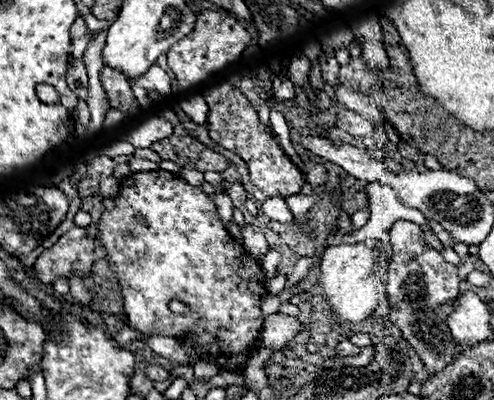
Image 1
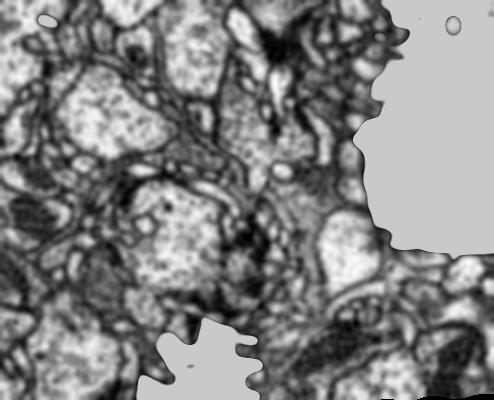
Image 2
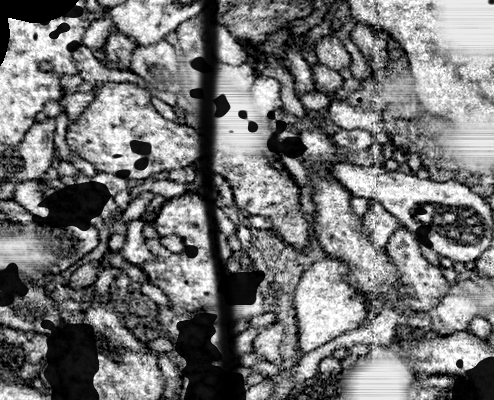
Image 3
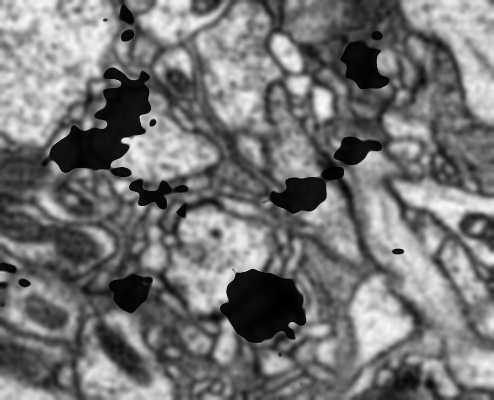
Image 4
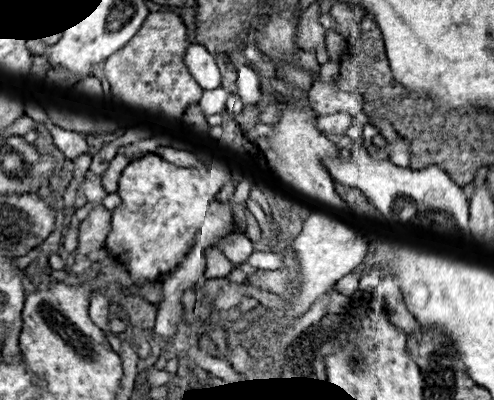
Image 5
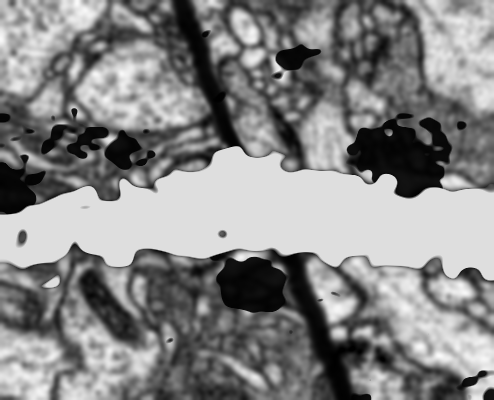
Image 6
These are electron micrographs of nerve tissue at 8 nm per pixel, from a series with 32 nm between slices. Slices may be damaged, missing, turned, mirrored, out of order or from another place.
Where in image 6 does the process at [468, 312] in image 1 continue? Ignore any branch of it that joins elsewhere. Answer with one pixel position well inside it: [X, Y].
[452, 289]

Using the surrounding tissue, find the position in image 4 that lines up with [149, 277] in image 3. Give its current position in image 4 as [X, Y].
[167, 285]

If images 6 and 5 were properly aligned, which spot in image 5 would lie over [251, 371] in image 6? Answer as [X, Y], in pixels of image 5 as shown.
[215, 361]

